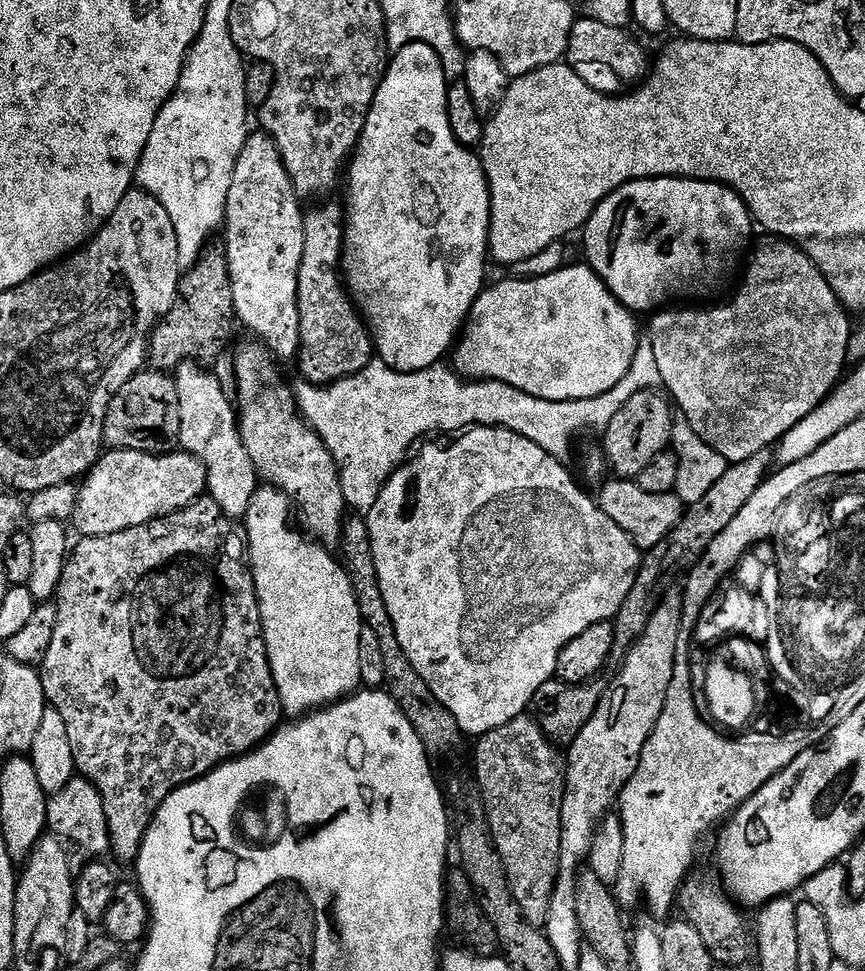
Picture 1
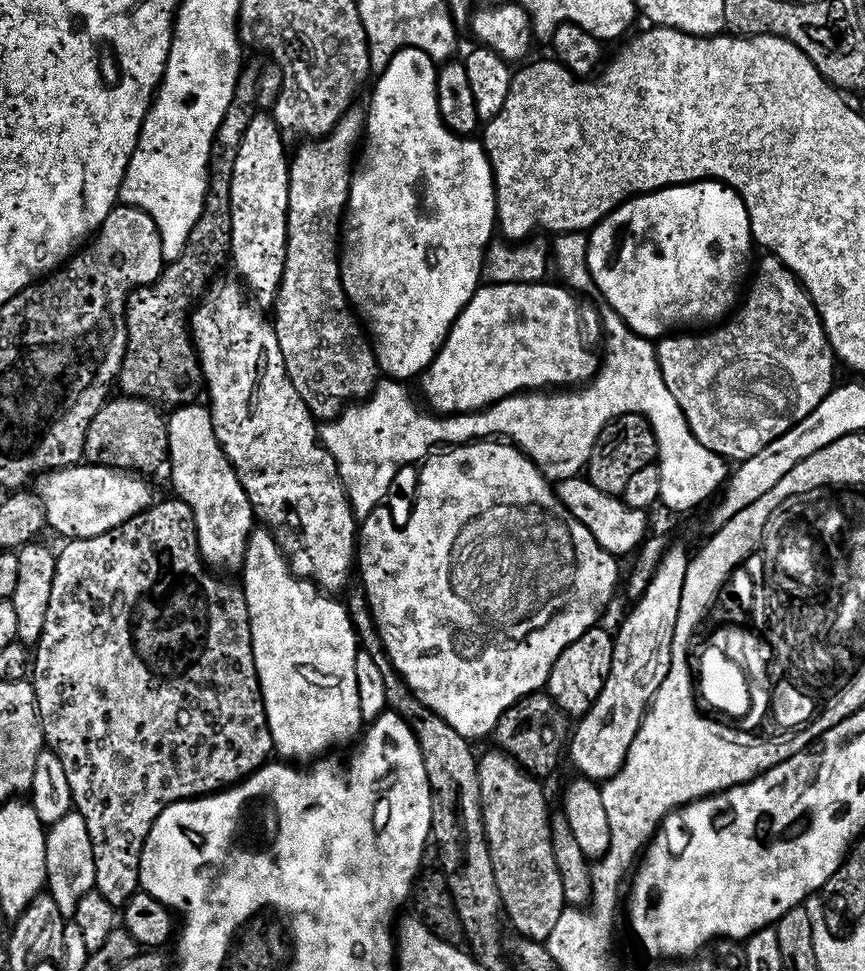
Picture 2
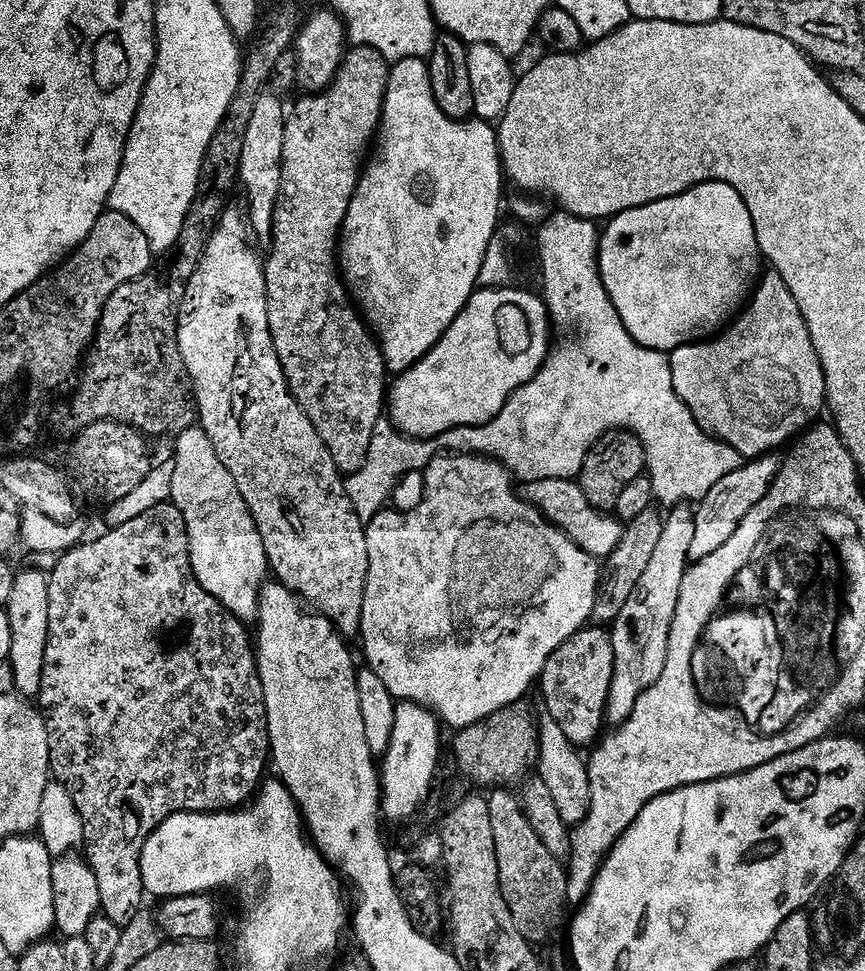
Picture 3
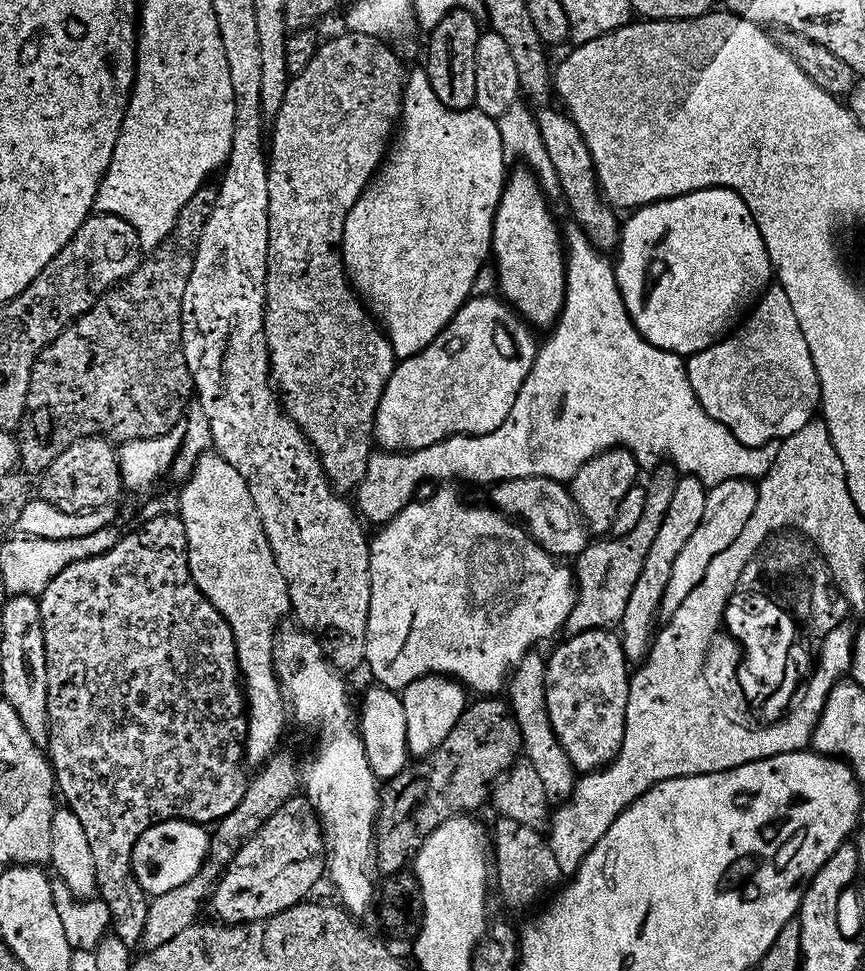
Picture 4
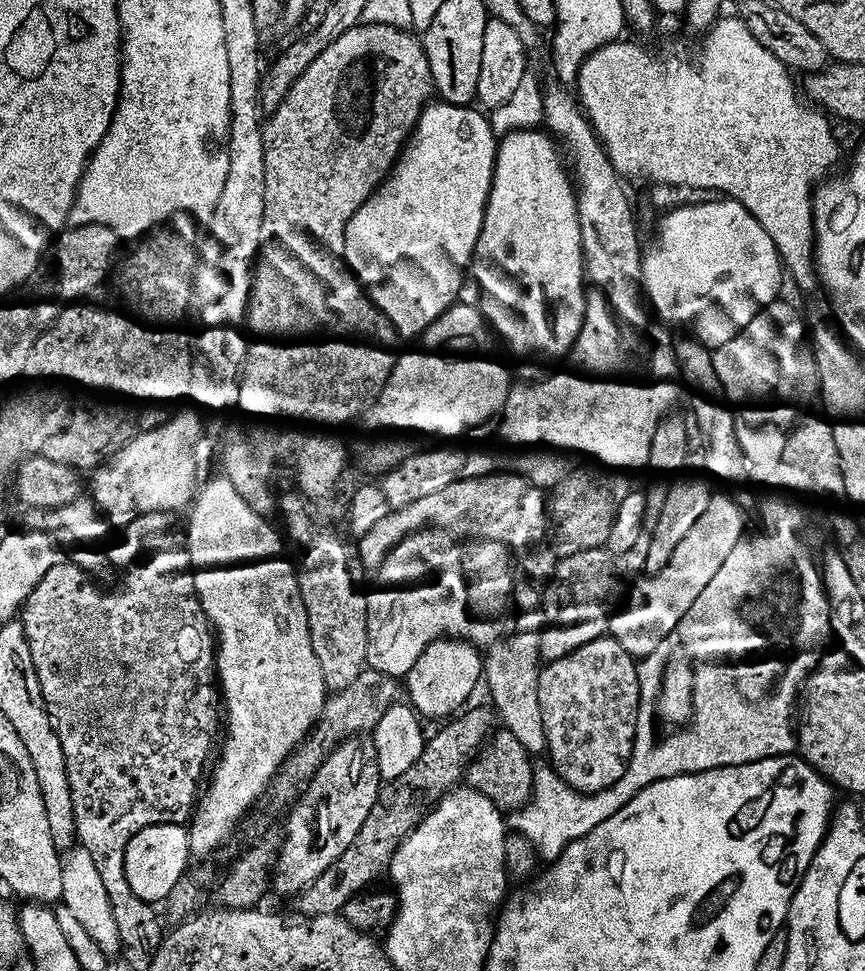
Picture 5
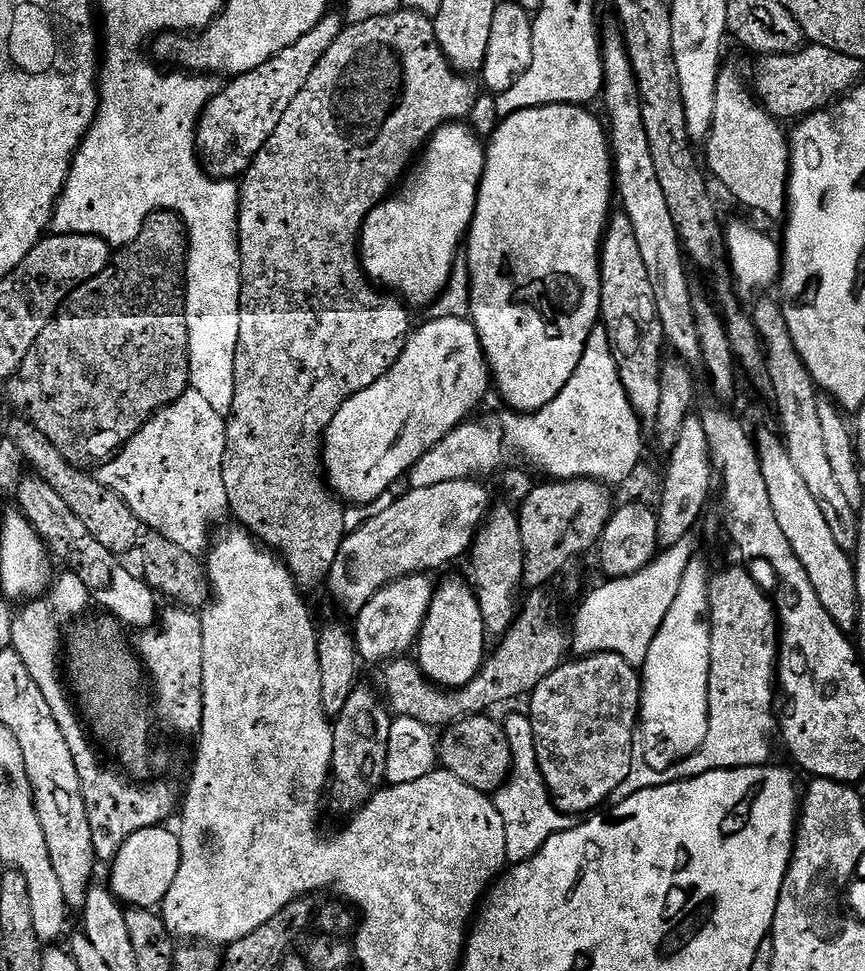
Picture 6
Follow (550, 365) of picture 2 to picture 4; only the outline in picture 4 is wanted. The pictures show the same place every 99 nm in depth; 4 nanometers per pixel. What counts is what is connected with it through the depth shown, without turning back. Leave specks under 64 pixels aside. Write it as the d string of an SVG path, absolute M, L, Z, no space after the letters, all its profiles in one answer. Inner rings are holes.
M493 295L494 297L478 296L469 299L468 303L460 307L460 313L449 322L445 332L433 344L426 346L426 350L422 350L422 354L418 354L409 360L401 360L397 363L394 374L382 394L382 402L378 406L378 414L376 415L376 435L374 440L383 451L417 452L418 450L425 450L427 447L434 446L435 443L456 436L490 434L494 430L501 428L509 411L514 410L514 402L518 398L518 394L522 390L522 386L526 382L526 378L536 361L538 341L536 342L535 338L532 337L534 335L533 329L521 319L515 308L509 306L503 299L497 298L495 295Z

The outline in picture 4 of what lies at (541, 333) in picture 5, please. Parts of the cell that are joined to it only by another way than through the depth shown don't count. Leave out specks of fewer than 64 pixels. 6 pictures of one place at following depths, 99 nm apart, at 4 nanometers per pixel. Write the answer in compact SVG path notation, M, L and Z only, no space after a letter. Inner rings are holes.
M519 170L507 177L504 193L496 211L492 231L491 255L496 260L496 276L500 279L499 295L533 329L551 329L563 314L565 253L562 251L562 228L552 217L550 201L536 177Z

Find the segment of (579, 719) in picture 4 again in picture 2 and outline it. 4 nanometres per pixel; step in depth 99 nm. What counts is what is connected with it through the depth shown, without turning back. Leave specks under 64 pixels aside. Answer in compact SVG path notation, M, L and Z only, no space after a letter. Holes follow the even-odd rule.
M597 626L582 634L578 642L562 650L558 662L554 662L554 670L550 670L546 692L565 716L582 718L592 709L594 702L598 702L598 694L602 694L602 686L606 686L606 678L614 662L615 645L613 633L608 633L604 626Z

